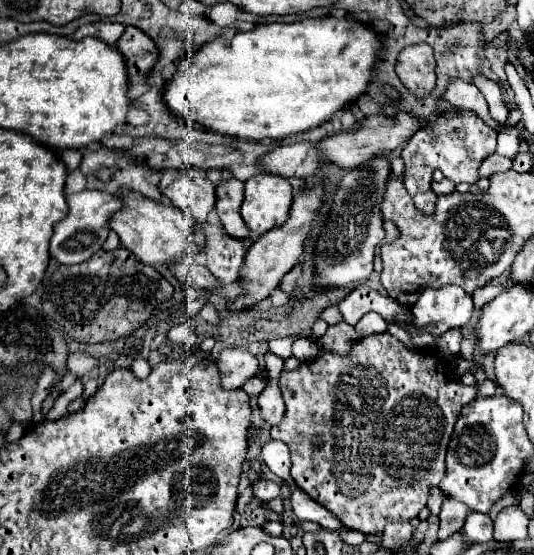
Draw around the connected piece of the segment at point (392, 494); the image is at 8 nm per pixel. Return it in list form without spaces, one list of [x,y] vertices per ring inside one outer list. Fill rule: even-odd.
[[[389,332],[371,334],[367,338],[357,340],[351,346],[351,352],[347,356],[341,356],[337,352],[319,350],[317,358],[303,362],[297,370],[281,372],[279,386],[281,386],[281,394],[283,394],[283,400],[285,400],[285,414],[283,414],[283,420],[277,426],[271,428],[271,438],[281,440],[281,442],[285,442],[289,446],[291,462],[293,462],[291,476],[293,476],[295,484],[303,492],[307,492],[315,502],[319,502],[329,512],[333,512],[343,526],[347,526],[351,530],[359,530],[363,534],[383,532],[385,524],[389,524],[389,522],[407,522],[407,520],[415,518],[421,508],[427,506],[429,488],[439,486],[441,478],[445,476],[445,454],[447,454],[447,446],[449,446],[449,440],[451,440],[451,434],[453,434],[453,426],[455,426],[455,422],[459,418],[459,412],[467,402],[475,400],[477,392],[479,392],[477,384],[467,386],[467,384],[451,378],[447,374],[447,370],[445,370],[443,360],[435,352],[411,350]]]

